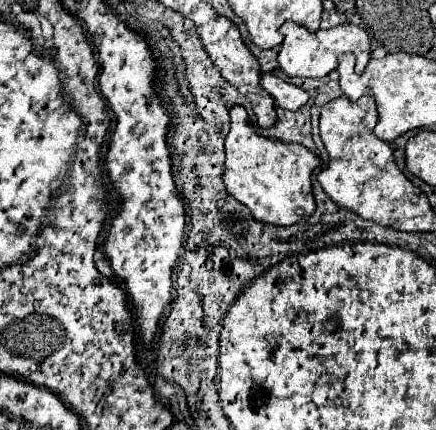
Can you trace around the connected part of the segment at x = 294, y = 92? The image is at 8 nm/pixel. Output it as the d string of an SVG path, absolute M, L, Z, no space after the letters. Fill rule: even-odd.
M264 73L262 75L262 81L260 85L274 97L274 101L278 103L278 107L282 109L288 109L288 111L296 111L300 107L306 105L308 101L308 93L296 85L290 85L270 73Z

